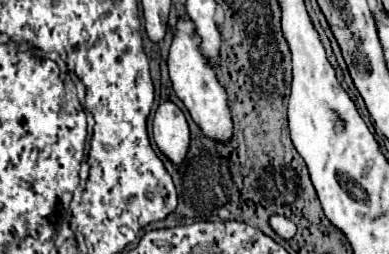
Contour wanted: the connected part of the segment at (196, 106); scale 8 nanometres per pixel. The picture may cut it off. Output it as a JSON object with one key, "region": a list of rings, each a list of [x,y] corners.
{"region":[[[187,16],[179,18],[177,26],[175,26],[175,36],[173,36],[173,42],[169,48],[169,58],[167,58],[169,78],[171,78],[175,94],[181,98],[181,102],[189,110],[193,122],[199,124],[203,134],[213,140],[225,142],[225,140],[229,140],[231,130],[233,130],[229,106],[227,106],[227,94],[225,94],[225,88],[219,84],[209,58],[203,56],[199,44],[201,44],[201,38],[197,36],[193,20]]]}

